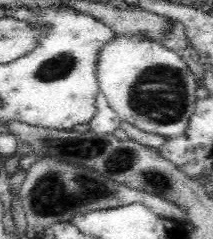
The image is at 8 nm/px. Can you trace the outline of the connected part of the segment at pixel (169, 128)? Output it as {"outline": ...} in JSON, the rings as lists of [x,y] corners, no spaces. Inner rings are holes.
{"outline":[[[119,34],[101,46],[99,63],[97,65],[97,80],[101,92],[108,100],[110,107],[122,121],[162,137],[180,137],[185,130],[195,110],[194,96],[196,79],[188,65],[173,50],[167,49],[156,40],[140,40],[137,36]]]}

